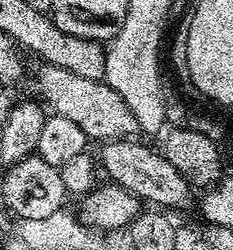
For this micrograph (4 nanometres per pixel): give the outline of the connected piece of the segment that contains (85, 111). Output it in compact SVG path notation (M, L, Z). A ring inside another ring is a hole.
M41 64L36 73L36 83L44 97L43 102L57 116L77 123L89 140L100 139L99 142L127 140L133 138L139 127L132 111L124 99L117 95L114 88L103 80L96 81L76 75L67 68L56 65Z

